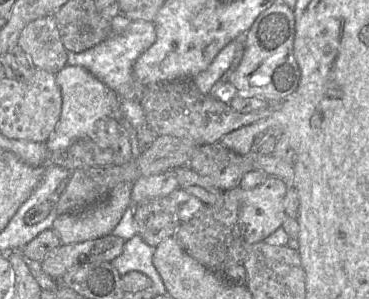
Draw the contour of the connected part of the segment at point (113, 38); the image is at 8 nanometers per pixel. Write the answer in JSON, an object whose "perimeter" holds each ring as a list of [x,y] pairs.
{"perimeter":[[[145,20],[131,21],[121,33],[111,33],[94,47],[80,52],[68,52],[67,64],[87,69],[91,74],[112,89],[120,99],[128,99],[135,94],[136,79],[133,66],[137,58],[150,48],[156,40],[156,27],[153,22]]]}

